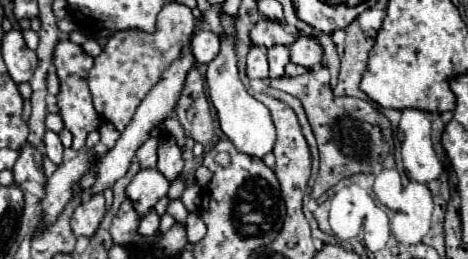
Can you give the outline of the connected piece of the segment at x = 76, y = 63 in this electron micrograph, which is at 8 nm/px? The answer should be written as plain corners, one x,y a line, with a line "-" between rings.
61,39
57,45
55,45
55,51
53,51
53,65
55,65
55,71
57,71
57,77
61,81
61,89
57,93
57,107
59,107
59,115
65,123
65,127
73,133
73,149
81,149
85,145
85,137
99,129
99,113
93,109
93,103
91,103
91,93
89,93
89,87
87,87
87,75
93,67
93,57
87,55
83,51
81,45
73,43
71,39

